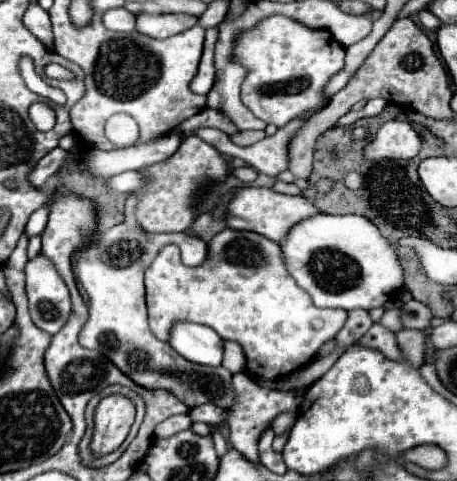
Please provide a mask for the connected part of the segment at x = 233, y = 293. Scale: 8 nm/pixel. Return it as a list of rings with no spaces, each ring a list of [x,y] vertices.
[[[230,228],[218,232],[208,244],[206,262],[196,268],[183,265],[178,246],[169,244],[162,248],[152,266],[146,270],[144,284],[150,330],[160,340],[168,340],[174,320],[206,324],[224,340],[234,340],[242,346],[246,354],[246,368],[252,376],[264,376],[270,380],[278,380],[310,362],[316,350],[324,342],[332,340],[346,322],[346,310],[316,308],[310,296],[298,288],[294,278],[288,274],[280,256],[280,246],[256,232],[236,232]]]

